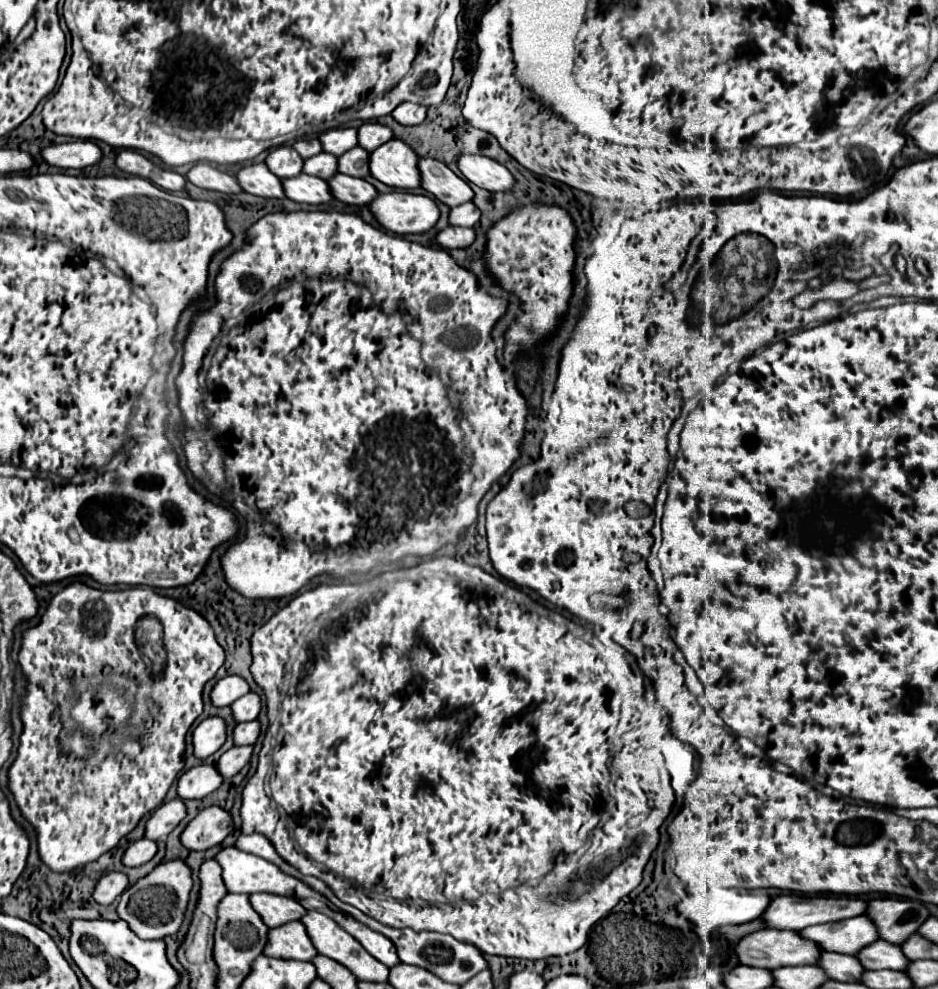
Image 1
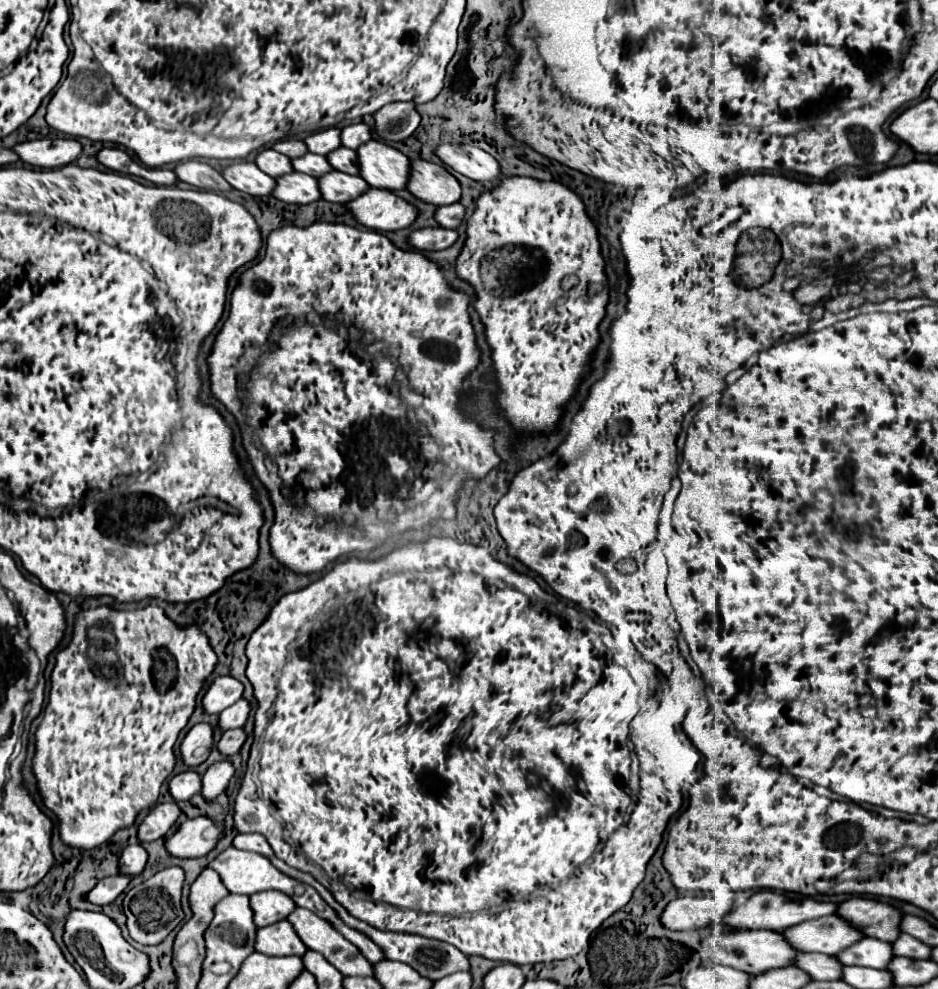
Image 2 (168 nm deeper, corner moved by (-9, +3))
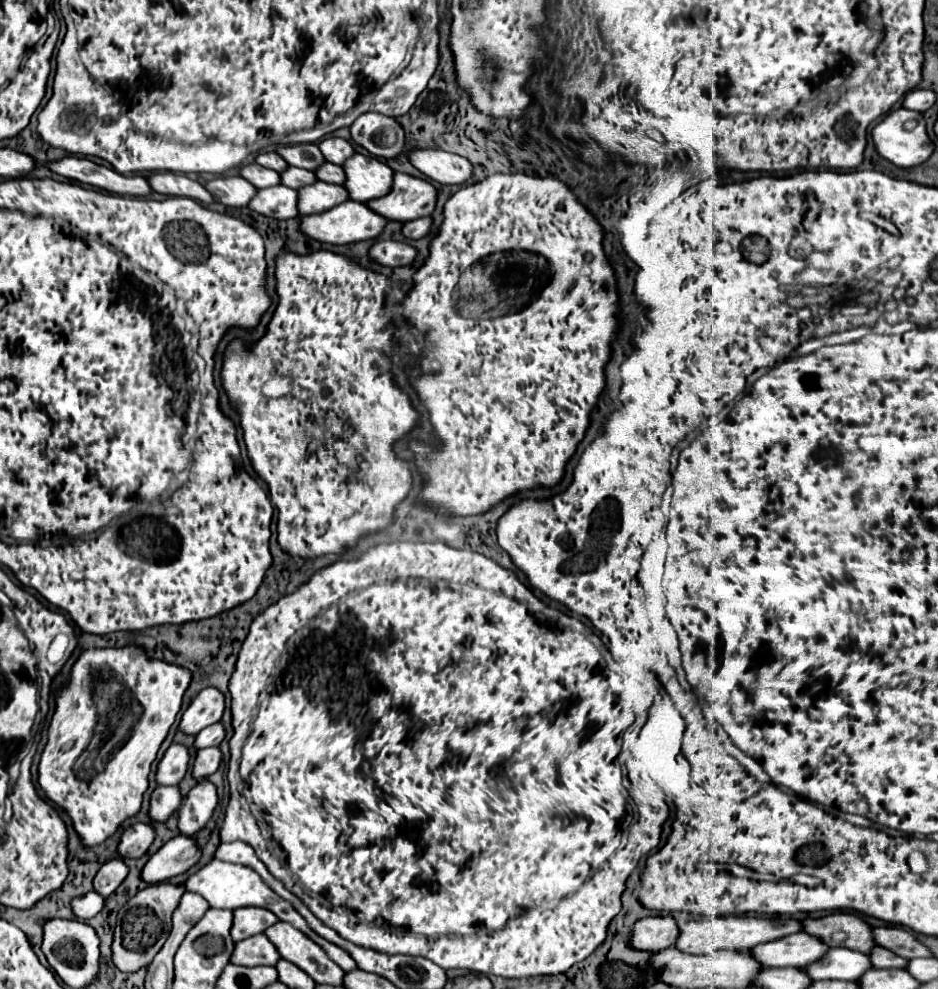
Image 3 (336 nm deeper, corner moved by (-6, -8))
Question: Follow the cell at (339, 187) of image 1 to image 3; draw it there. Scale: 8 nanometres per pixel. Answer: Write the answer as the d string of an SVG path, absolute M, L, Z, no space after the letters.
M315 181L313 185L299 189L299 215L323 213L337 207L339 203L347 199L349 199L349 193L343 185Z

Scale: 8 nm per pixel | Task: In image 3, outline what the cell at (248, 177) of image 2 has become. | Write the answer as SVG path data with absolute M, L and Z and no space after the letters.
M241 175L235 177L217 177L213 181L207 181L207 191L215 197L215 201L227 205L227 207L247 207L249 201L255 197L257 189L251 187L247 179Z

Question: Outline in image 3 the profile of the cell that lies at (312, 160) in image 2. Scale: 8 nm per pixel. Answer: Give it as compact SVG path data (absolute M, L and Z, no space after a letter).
M287 167L283 173L281 173L281 183L291 187L291 189L301 189L305 185L311 185L315 183L317 177L315 173L307 171L307 169L297 169L297 167Z

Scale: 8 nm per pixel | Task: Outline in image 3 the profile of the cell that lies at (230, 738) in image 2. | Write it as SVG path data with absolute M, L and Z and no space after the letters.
M207 747L207 749L199 749L197 759L193 763L193 777L197 781L209 777L211 773L215 773L219 769L219 763L223 759L223 753L219 747Z

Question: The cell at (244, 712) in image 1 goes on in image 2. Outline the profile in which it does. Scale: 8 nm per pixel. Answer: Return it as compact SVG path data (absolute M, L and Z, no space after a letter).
M240 698L236 704L232 704L230 708L226 708L226 710L220 714L220 728L222 728L222 730L242 728L242 726L246 724L248 712L250 712L250 704Z

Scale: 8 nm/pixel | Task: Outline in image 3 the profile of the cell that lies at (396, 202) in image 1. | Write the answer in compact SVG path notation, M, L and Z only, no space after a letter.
M347 201L331 211L303 217L303 231L321 243L349 245L357 241L377 239L387 219L359 201Z

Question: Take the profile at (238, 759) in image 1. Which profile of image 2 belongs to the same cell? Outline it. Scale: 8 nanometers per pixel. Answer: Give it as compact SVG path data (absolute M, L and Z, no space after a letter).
M222 760L222 762L212 764L212 766L202 774L202 790L200 790L202 798L204 798L206 802L216 800L216 796L220 796L220 794L226 790L228 780L232 778L232 774L234 774L234 766L232 766L230 762Z

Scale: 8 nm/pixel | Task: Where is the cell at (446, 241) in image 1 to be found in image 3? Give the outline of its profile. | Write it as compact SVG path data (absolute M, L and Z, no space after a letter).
M377 241L369 253L381 265L399 267L399 265L411 265L419 251L409 243L401 243L401 241Z

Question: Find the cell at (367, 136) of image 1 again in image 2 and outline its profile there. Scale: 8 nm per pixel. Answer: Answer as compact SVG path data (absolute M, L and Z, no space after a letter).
M350 124L350 126L344 126L340 134L342 134L342 146L356 150L360 144L372 138L372 128L366 124Z

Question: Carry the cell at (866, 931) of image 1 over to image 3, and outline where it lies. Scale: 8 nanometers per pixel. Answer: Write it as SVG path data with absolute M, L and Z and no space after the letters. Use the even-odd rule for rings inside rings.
M795 933L783 939L763 943L751 949L751 955L763 967L799 967L805 969L807 965L819 961L831 947L809 933ZM783 961L799 961L799 963L783 963Z

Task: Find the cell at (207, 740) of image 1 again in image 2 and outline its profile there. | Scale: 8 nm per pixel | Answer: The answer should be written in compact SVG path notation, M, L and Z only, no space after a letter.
M196 724L188 730L188 734L180 744L182 762L186 766L198 766L208 758L212 748L214 748L212 728L208 724Z

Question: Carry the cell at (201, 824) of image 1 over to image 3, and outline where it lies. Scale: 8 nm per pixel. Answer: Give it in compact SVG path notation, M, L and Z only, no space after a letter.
M177 835L169 839L143 867L141 877L147 883L159 883L169 877L189 871L201 859L201 849L197 841L189 835Z

